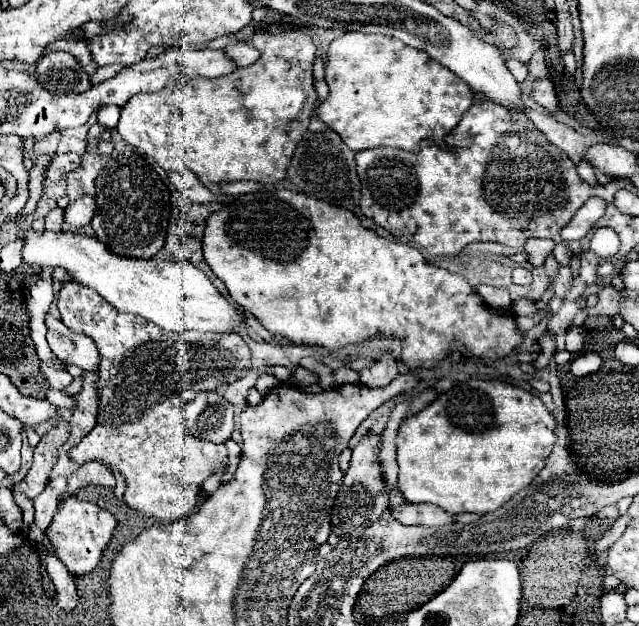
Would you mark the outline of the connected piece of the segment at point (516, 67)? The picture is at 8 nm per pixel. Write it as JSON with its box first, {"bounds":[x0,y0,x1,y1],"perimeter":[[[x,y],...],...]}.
{"bounds":[506,59,528,83],"perimeter":[[[512,59],[512,61],[506,61],[506,67],[508,67],[508,69],[510,69],[510,73],[516,77],[516,81],[518,81],[518,83],[524,83],[524,81],[526,81],[526,77],[528,77],[528,69],[526,69],[526,65],[524,65],[524,63],[520,63],[520,61]]]}

